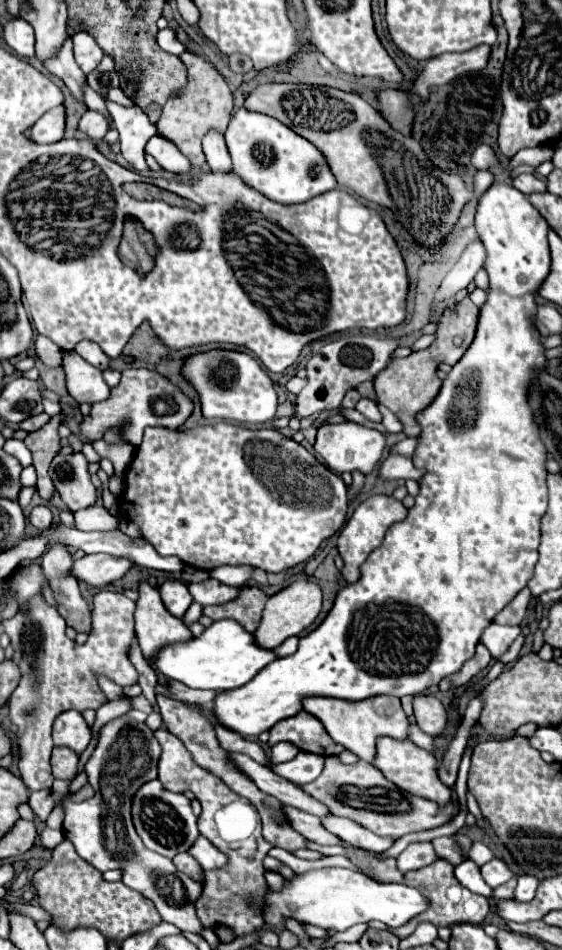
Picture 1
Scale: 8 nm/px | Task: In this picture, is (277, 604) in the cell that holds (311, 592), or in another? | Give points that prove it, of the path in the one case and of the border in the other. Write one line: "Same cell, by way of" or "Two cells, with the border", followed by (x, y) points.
Same cell, by way of (296, 604)

